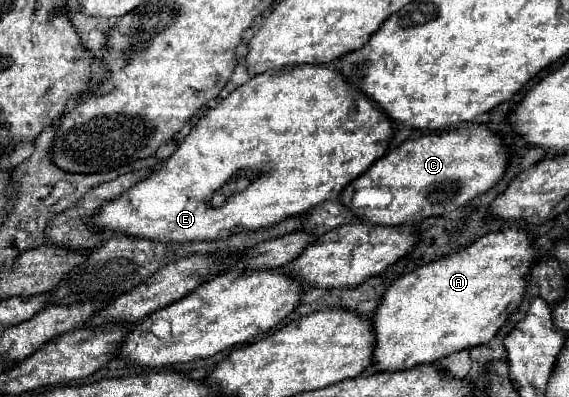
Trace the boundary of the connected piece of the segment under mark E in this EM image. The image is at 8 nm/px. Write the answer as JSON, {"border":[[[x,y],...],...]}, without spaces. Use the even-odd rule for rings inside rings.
{"border":[[[293,66],[293,68],[281,68],[281,70],[269,70],[263,72],[255,78],[251,78],[247,84],[235,88],[227,98],[219,100],[217,106],[209,108],[209,114],[201,116],[197,124],[191,128],[191,132],[177,142],[175,152],[161,162],[157,170],[153,170],[143,182],[137,182],[129,190],[125,190],[119,198],[105,202],[91,218],[87,218],[87,226],[95,232],[111,232],[111,234],[123,234],[131,238],[147,238],[147,240],[157,240],[163,244],[187,244],[187,242],[201,242],[201,240],[221,240],[229,238],[233,232],[251,232],[259,228],[269,228],[285,218],[305,214],[311,208],[315,208],[321,202],[327,200],[337,200],[341,190],[355,180],[359,174],[363,174],[377,158],[381,158],[387,150],[387,144],[393,136],[393,124],[389,118],[383,118],[383,112],[361,92],[351,90],[351,86],[345,84],[345,80],[329,66]]]}

